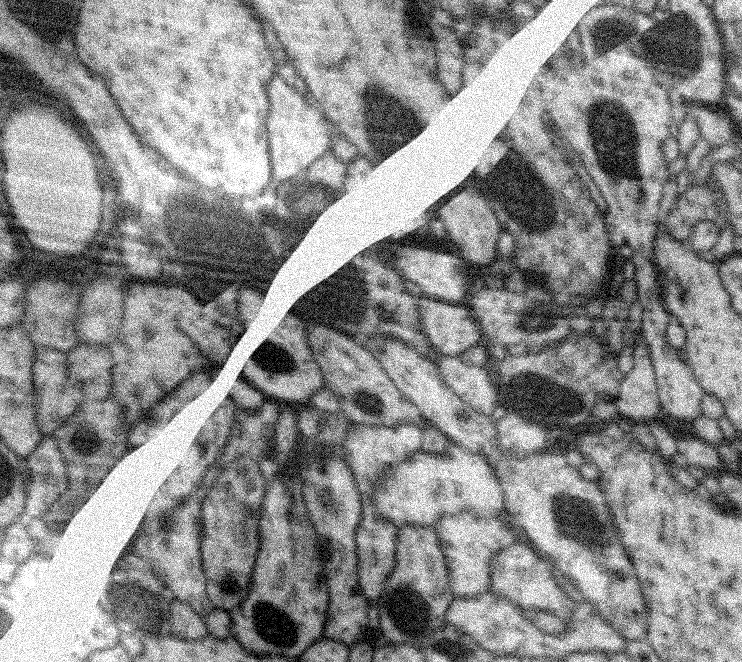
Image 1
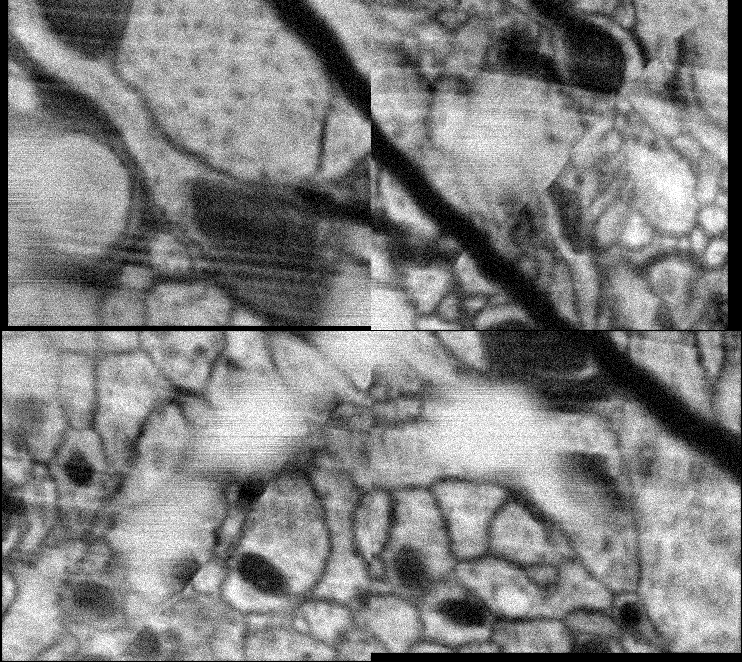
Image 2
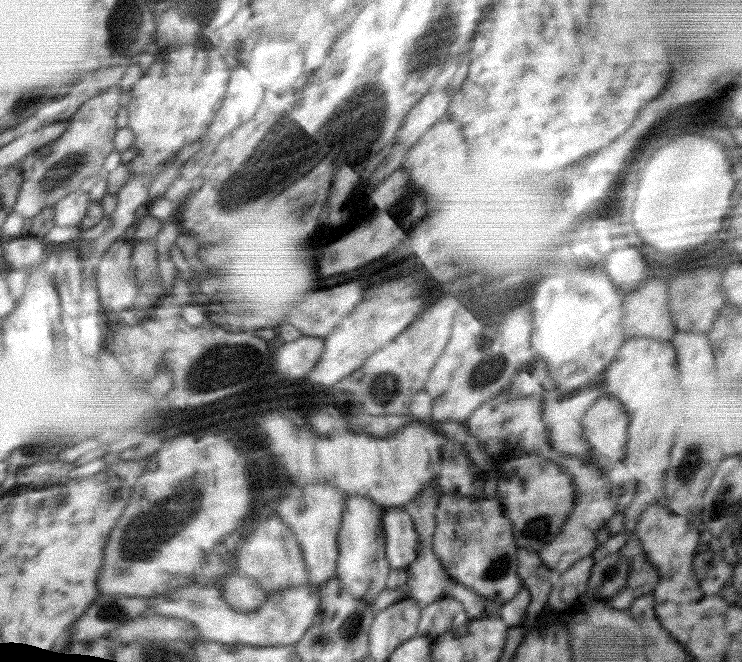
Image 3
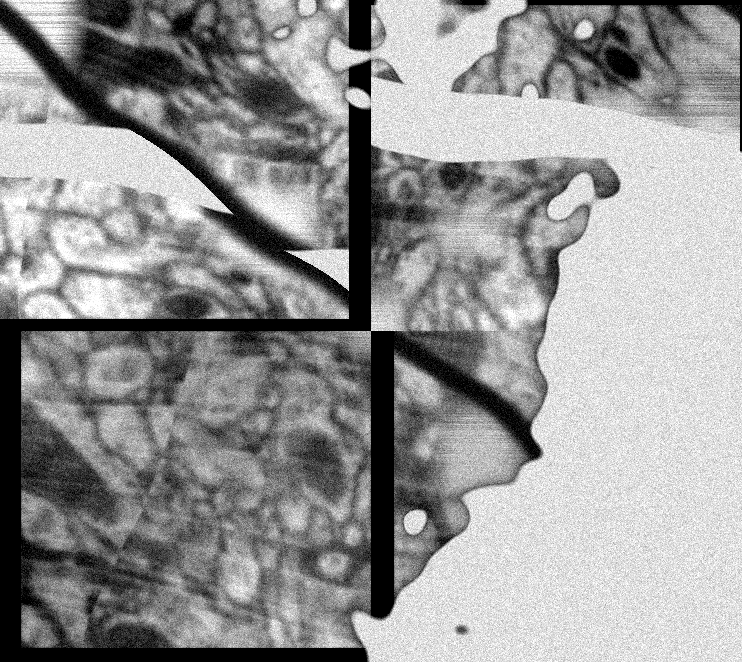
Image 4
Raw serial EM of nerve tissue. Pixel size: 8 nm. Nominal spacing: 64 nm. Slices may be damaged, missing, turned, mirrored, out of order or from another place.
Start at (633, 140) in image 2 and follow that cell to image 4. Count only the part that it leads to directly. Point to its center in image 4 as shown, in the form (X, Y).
(322, 458)

